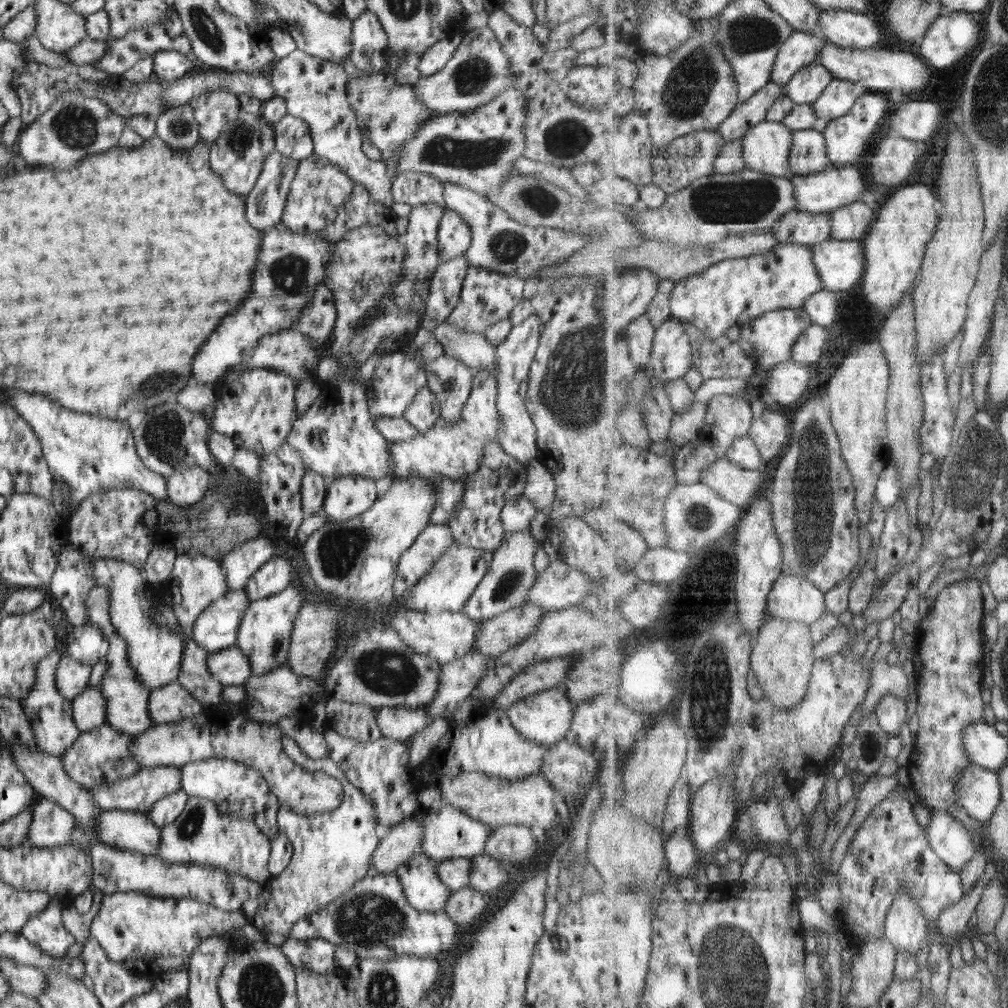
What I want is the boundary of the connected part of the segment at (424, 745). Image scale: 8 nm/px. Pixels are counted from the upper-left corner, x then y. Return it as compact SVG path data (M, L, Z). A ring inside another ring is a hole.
M438 718L408 740L409 764L412 768L419 768L430 753L436 749L440 739L446 735L450 721L448 718Z

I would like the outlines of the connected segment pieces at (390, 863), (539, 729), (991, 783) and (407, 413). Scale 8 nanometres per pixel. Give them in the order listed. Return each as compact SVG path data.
M410 816L395 824L390 833L379 841L370 859L373 873L395 873L402 865L410 862L412 857L420 854L418 846L422 841L423 824L420 819Z
M554 688L527 696L510 705L505 712L512 727L525 740L552 746L566 738L573 720L574 704L563 689Z
M975 763L960 779L958 790L962 796L962 806L972 817L983 822L990 822L1004 801L1000 772Z
M424 386L416 393L413 401L404 411L403 417L420 433L425 433L436 422L440 422L439 402L428 386Z

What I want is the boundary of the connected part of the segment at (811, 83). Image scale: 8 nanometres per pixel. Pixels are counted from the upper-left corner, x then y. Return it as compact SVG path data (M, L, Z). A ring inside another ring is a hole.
M814 63L810 67L804 67L792 79L789 84L789 95L796 102L814 105L837 77L837 74L825 64Z

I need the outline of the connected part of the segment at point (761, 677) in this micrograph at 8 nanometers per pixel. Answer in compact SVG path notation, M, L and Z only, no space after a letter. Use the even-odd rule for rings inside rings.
M772 615L756 639L753 668L767 698L784 711L790 711L806 700L818 660L810 624Z

